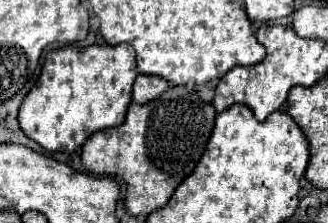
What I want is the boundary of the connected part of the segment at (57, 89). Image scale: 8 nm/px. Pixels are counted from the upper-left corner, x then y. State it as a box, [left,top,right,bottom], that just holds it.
[19,43,137,153]

